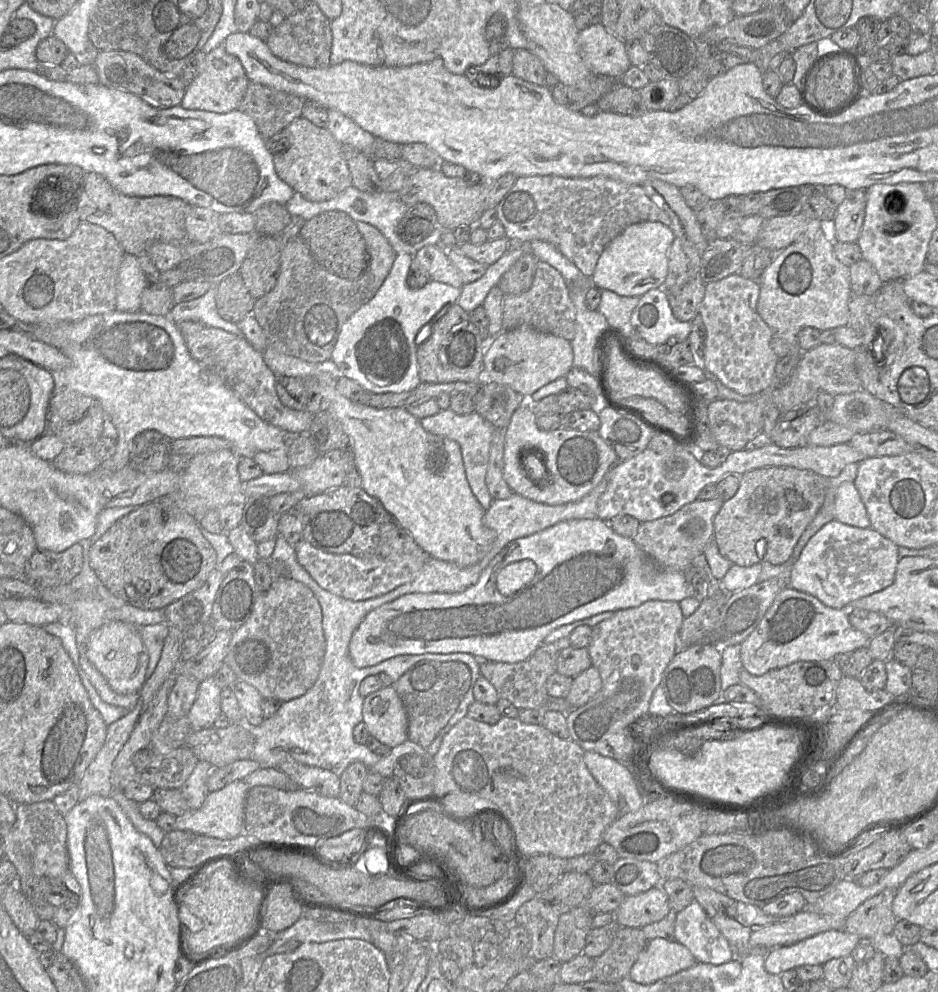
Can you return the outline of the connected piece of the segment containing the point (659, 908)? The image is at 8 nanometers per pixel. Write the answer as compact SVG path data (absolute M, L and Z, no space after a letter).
M660 885L633 896L626 896L614 917L621 927L642 929L662 920L670 911L668 897Z

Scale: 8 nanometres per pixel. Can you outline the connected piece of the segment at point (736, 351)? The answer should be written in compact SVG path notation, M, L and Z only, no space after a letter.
M736 273L706 284L704 298L698 307L698 315L702 317L706 328L704 367L722 384L741 395L756 395L774 386L775 366L780 359L770 346L774 333L757 312L759 292L758 281L744 278Z

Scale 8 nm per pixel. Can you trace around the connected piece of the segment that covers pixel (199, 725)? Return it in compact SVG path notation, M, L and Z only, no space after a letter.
M212 677L199 683L195 701L187 714L193 730L211 728L221 718L221 690Z

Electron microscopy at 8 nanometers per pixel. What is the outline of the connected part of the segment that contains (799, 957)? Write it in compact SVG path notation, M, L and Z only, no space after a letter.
M831 929L811 937L769 949L765 954L767 972L780 975L802 965L823 965L825 962L847 956L862 939L844 929Z

